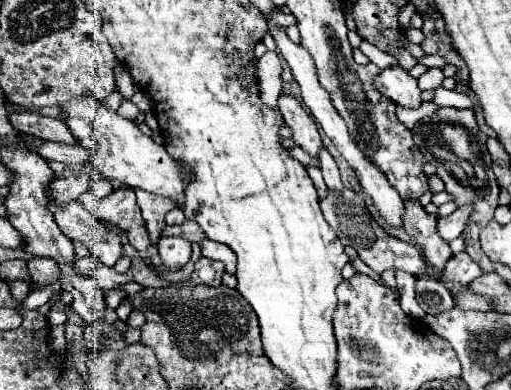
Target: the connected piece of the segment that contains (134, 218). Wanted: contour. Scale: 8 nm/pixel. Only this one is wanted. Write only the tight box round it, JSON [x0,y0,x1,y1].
[94,188,150,252]

